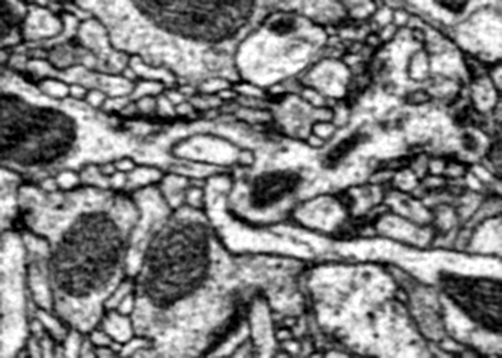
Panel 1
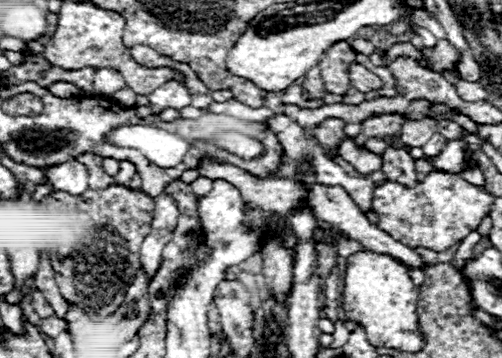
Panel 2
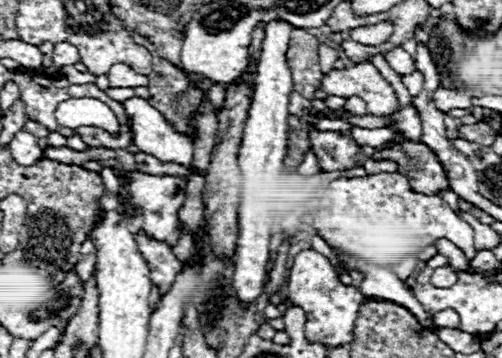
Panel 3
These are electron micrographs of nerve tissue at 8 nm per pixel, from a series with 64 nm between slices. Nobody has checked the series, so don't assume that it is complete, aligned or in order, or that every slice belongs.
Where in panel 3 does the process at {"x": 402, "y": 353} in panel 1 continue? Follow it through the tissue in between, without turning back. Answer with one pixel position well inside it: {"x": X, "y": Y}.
{"x": 331, "y": 308}

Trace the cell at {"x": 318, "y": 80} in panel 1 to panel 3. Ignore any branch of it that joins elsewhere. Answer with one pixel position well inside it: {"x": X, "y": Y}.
{"x": 364, "y": 81}

